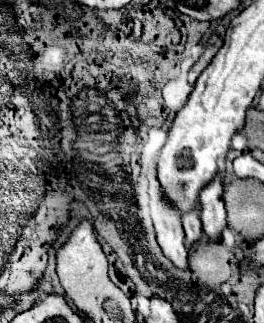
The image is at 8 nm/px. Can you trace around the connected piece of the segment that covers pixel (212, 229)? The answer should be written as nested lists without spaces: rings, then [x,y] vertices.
[[[218,173],[202,191],[200,191],[200,219],[204,233],[210,239],[218,239],[226,227],[226,209],[222,201],[222,175]]]

